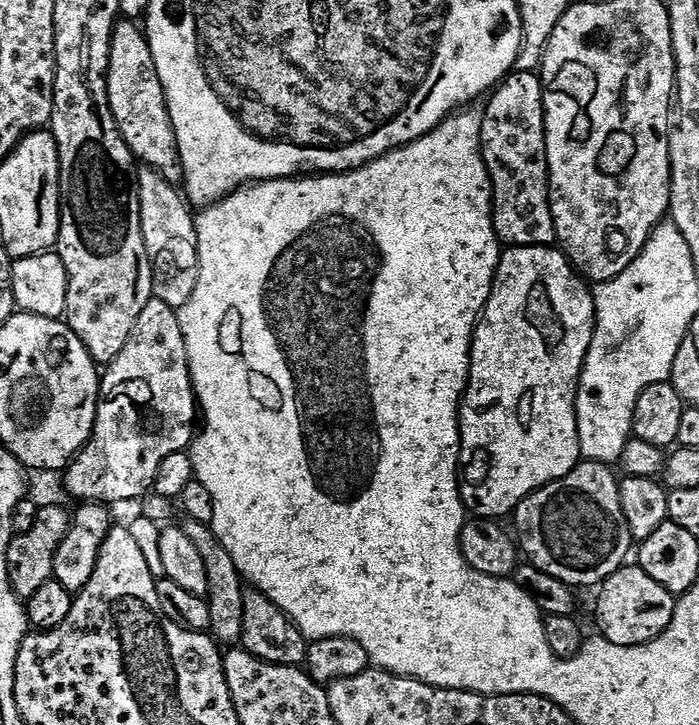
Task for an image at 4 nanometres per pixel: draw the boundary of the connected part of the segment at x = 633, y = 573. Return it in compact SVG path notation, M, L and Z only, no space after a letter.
M639 566L619 568L599 585L598 592L596 624L600 628L597 629L599 635L614 642L614 646L642 646L658 638L674 618L677 597L668 592L666 586L658 586Z

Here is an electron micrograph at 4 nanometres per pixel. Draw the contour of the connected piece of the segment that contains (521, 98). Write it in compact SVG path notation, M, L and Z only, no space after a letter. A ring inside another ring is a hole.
M513 71L500 81L498 87L487 97L488 105L482 108L484 121L480 131L480 148L484 152L484 161L488 167L488 173L492 179L492 224L496 228L496 237L501 245L514 248L543 248L556 244L556 231L554 230L554 218L550 210L548 201L548 155L546 154L546 126L544 125L544 83L541 82L539 75L535 71L520 72Z

